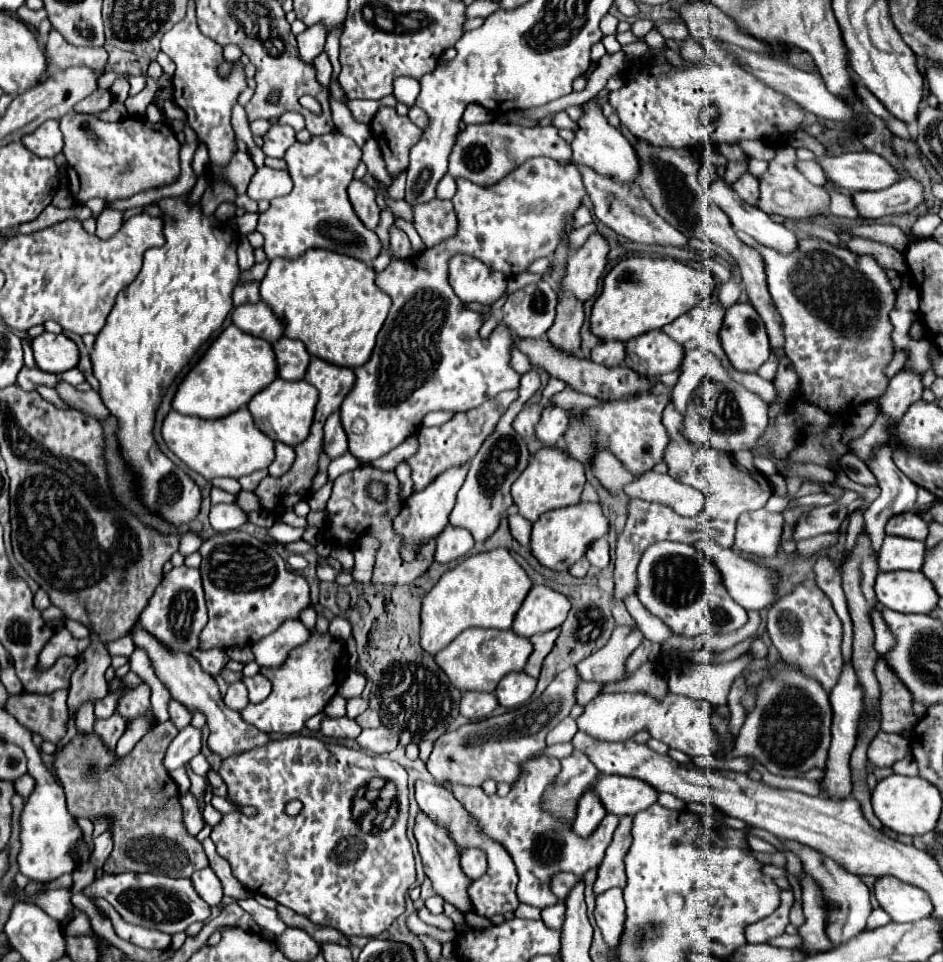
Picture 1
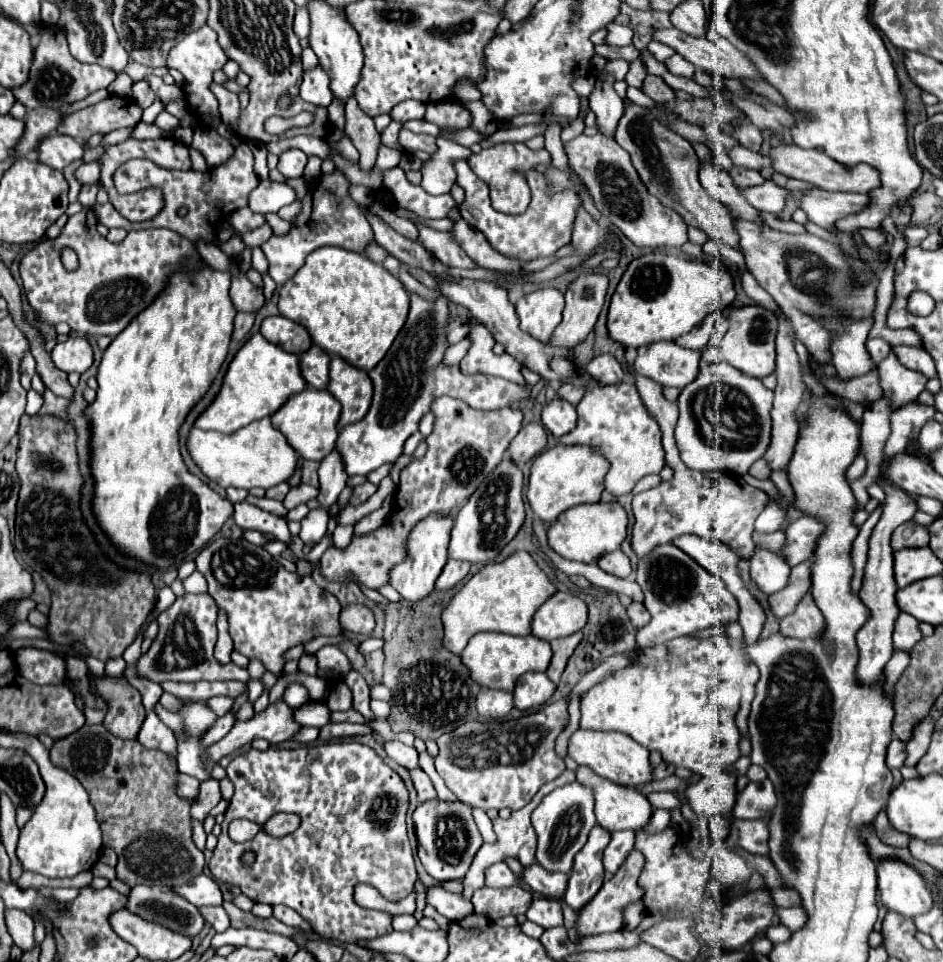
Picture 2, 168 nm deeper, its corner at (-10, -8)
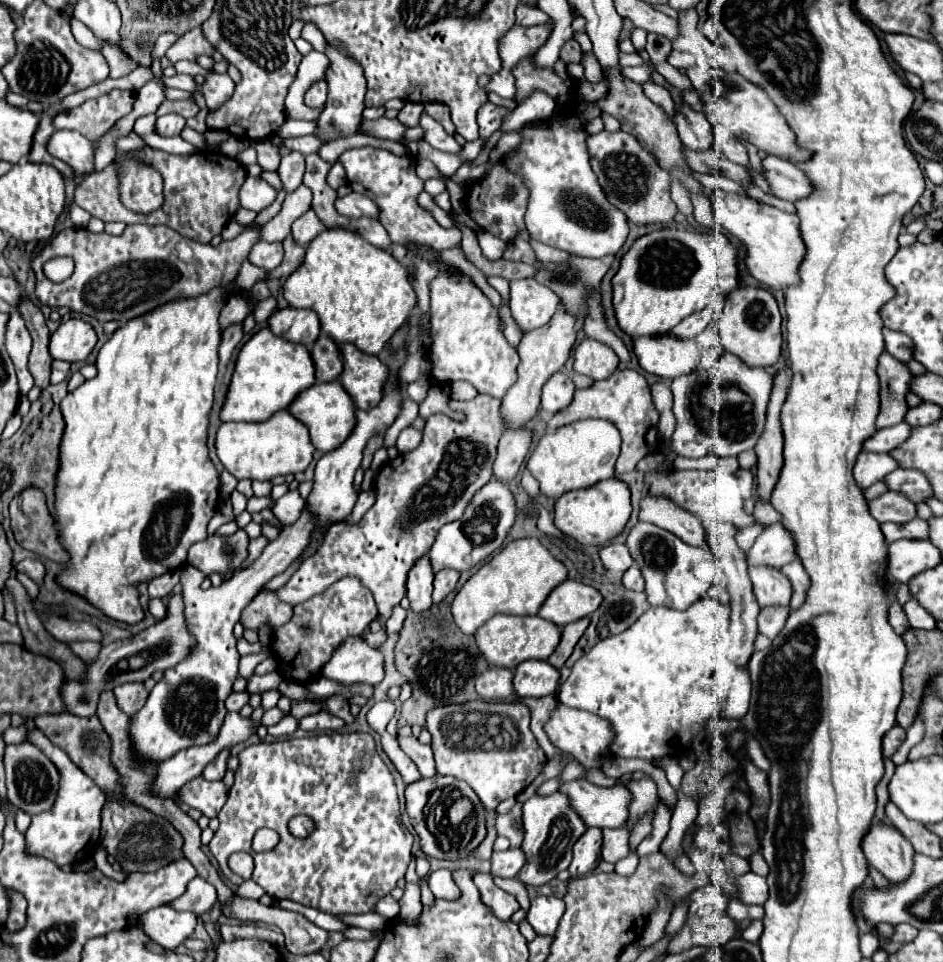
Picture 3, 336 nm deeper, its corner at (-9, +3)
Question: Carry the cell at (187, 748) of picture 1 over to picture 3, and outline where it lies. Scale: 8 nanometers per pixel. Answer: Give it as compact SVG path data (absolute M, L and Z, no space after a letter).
M231 692L231 696L227 696L225 700L225 706L227 712L239 712L247 702L249 702L249 692Z

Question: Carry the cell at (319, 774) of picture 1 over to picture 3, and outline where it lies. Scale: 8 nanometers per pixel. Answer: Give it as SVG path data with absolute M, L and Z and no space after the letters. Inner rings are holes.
M335 732L317 738L285 740L285 742L259 742L239 752L239 768L235 770L235 784L229 790L229 798L221 808L219 830L209 842L209 850L217 860L221 872L233 884L241 884L243 878L227 868L229 854L241 850L249 852L255 860L251 880L257 882L271 898L289 898L293 902L313 906L333 916L343 914L367 914L373 912L377 902L391 894L397 882L405 876L411 862L413 836L401 826L397 786L391 770L377 754L377 746L371 734L361 732ZM305 814L313 820L315 828L309 836L297 838L289 832L289 820ZM259 828L271 828L279 834L279 844L269 852L255 852L251 848L253 834Z

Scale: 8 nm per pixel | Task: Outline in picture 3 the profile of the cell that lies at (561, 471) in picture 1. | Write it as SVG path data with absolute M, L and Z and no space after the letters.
M581 420L559 428L555 434L545 434L527 460L527 470L541 484L541 494L557 500L561 494L589 488L601 480L615 476L615 460L619 456L619 430L607 420Z

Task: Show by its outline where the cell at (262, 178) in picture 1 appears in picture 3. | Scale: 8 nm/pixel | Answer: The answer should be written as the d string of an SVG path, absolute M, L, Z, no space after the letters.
M249 176L245 180L245 184L241 186L241 192L239 192L241 206L247 210L253 210L253 212L261 212L269 204L273 204L275 198L277 198L277 190L263 178L253 178L253 176Z

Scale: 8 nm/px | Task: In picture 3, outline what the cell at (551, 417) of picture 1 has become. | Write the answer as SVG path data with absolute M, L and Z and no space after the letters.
M555 372L543 386L541 408L551 414L557 414L571 404L573 394L575 394L575 386L573 386L571 378L565 376L563 372Z

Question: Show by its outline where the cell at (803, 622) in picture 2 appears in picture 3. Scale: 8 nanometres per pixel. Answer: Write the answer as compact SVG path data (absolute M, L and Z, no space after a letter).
M799 560L787 564L781 568L781 572L787 574L787 578L791 580L793 584L793 598L791 598L791 610L795 608L801 608L803 606L803 600L807 598L807 590L811 586L811 580L809 580L809 574L805 572L803 564Z

